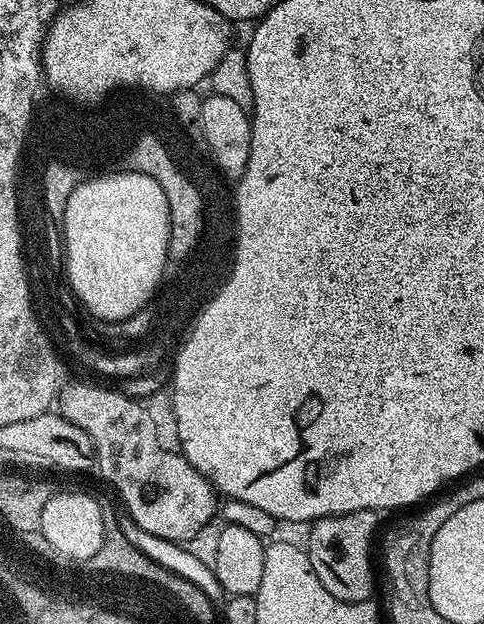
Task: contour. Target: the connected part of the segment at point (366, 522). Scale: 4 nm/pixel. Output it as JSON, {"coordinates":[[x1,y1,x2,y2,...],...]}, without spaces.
{"coordinates":[[363,510,362,512,350,512,349,514,332,514,329,518,317,518,307,527,308,542,306,549,308,559,312,565,314,576,322,580,322,588,330,592,343,602,366,602,372,595,372,537,376,534,377,511]]}

